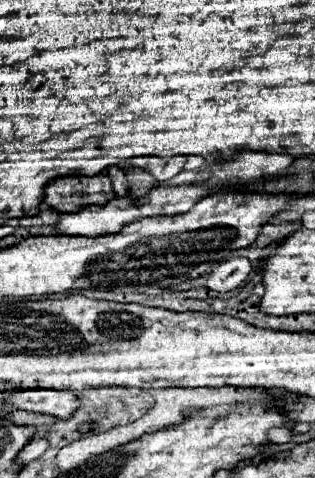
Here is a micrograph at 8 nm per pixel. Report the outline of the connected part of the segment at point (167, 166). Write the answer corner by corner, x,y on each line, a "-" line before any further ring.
158,156
128,158
130,166
136,166
136,168
150,172
158,182
170,180
172,176
176,176
184,168
184,162
186,162
184,156
176,156
176,158
158,158

